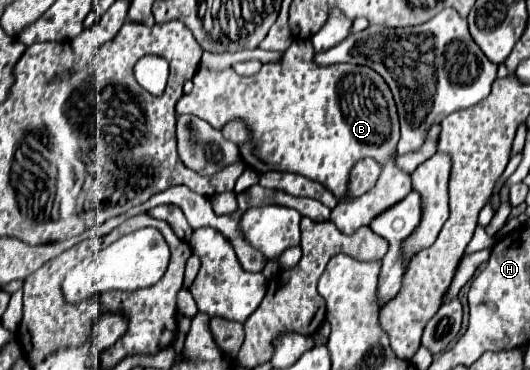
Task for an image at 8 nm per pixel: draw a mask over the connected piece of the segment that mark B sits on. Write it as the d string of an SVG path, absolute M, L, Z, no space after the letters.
M295 40L277 62L263 64L261 70L249 78L235 74L231 68L199 68L193 76L193 92L177 102L177 114L193 114L207 120L217 130L233 120L241 120L251 132L251 142L239 144L241 158L247 166L259 174L269 170L303 174L341 196L347 188L349 168L359 158L373 158L385 166L391 162L399 142L399 118L389 86L371 68L351 64L317 66L313 56L311 40Z

